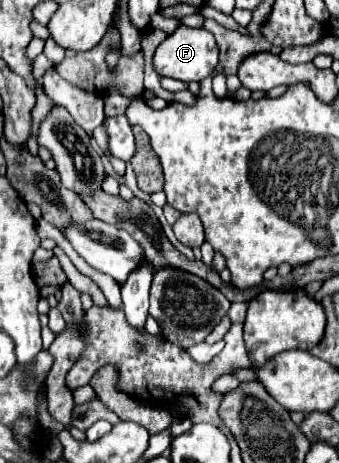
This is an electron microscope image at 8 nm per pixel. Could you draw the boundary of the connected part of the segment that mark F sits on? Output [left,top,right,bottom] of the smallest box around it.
[153,25,217,83]

